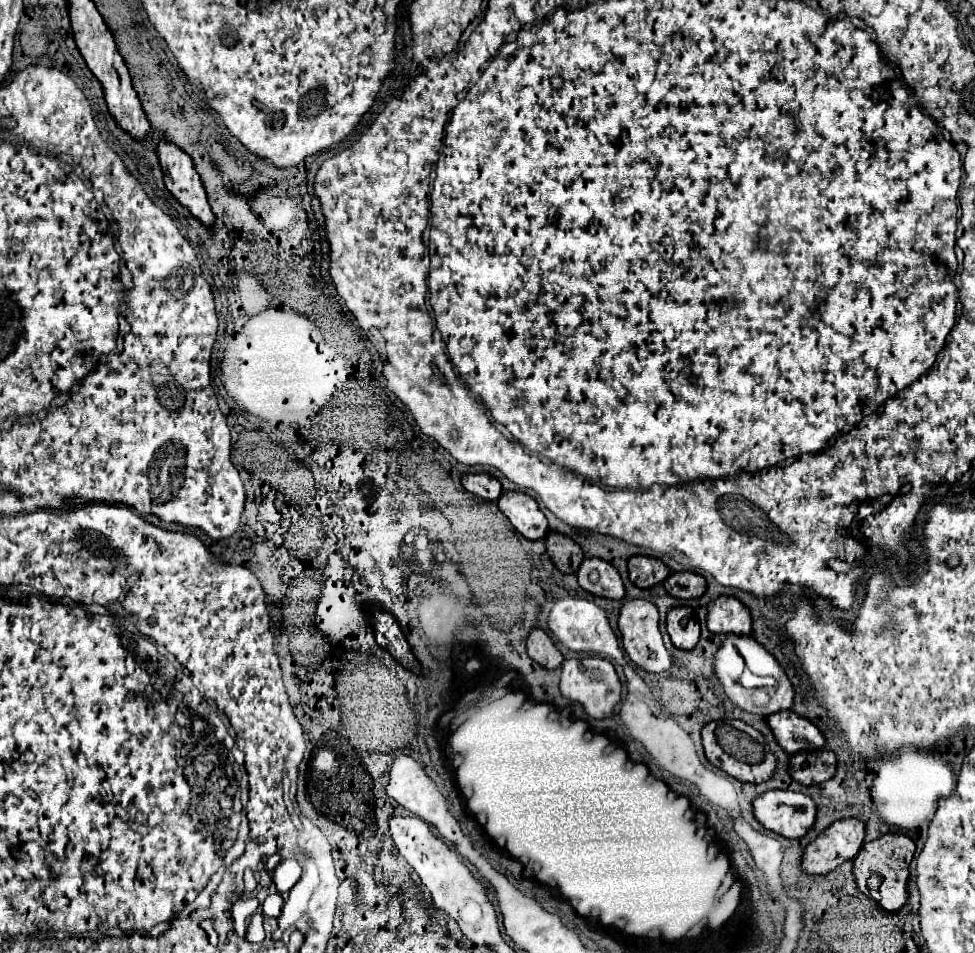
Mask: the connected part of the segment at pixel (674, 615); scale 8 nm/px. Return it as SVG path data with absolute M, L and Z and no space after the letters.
M689 606L671 608L667 612L667 632L671 642L681 650L693 650L699 642L699 622Z

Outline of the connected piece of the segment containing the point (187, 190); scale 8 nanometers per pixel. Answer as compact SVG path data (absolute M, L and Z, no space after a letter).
M161 142L159 160L165 174L167 190L177 198L181 206L191 212L193 218L197 218L205 228L211 228L215 224L215 214L211 212L205 188L193 168L191 158L175 144Z

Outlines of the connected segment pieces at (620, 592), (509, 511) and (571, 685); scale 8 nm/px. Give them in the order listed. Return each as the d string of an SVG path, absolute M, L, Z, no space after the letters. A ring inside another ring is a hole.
M599 558L583 560L577 572L577 578L579 578L579 586L595 596L609 598L609 600L623 600L625 596L625 586L619 572L605 560L599 560ZM591 572L599 572L599 580L595 584L589 582Z
M503 492L499 498L499 510L527 540L543 540L549 532L547 518L539 510L537 502L523 492Z
M597 656L573 658L573 660L565 660L561 666L561 696L579 702L591 718L603 720L611 716L615 706L621 702L621 682L609 660Z

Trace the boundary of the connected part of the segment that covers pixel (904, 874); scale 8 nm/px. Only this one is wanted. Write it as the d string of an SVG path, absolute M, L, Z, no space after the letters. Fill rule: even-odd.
M885 834L873 842L867 842L853 862L859 890L869 896L867 880L871 874L877 874L883 878L883 910L887 912L901 910L901 906L905 906L905 902L909 900L907 880L909 880L909 864L913 860L913 854L915 854L915 842L903 834Z

